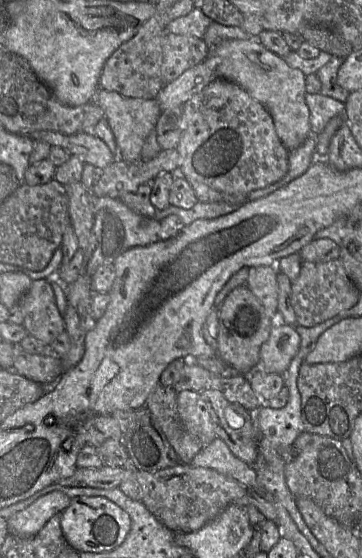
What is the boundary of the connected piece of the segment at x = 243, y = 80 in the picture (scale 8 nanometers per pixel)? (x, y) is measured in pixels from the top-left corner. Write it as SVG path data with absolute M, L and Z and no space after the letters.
M254 38L225 40L210 49L216 57L215 77L231 81L262 104L272 117L282 144L290 152L299 148L311 134L310 110L305 101L305 74L288 66Z

